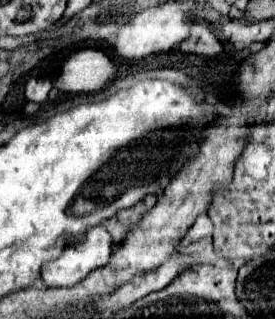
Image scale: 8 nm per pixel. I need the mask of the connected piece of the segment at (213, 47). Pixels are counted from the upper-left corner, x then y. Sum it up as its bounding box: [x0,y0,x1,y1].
[180,21,224,57]

